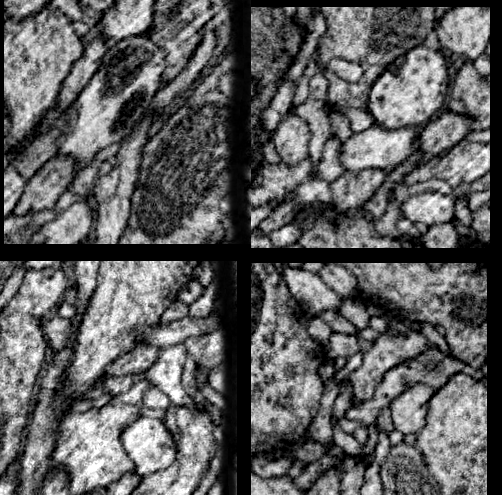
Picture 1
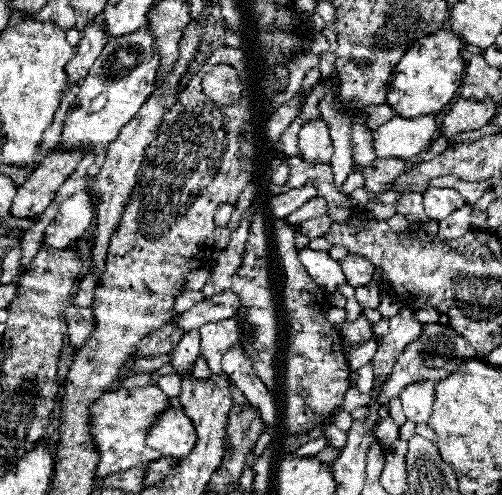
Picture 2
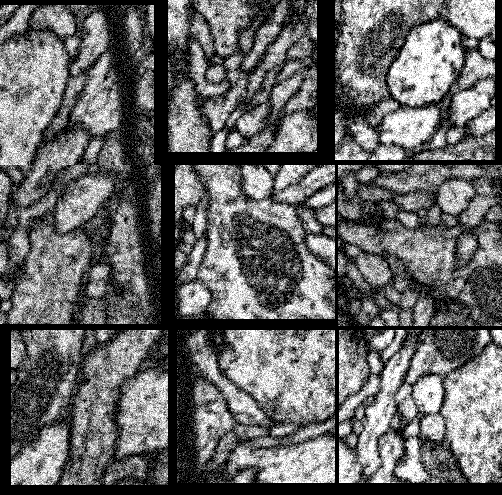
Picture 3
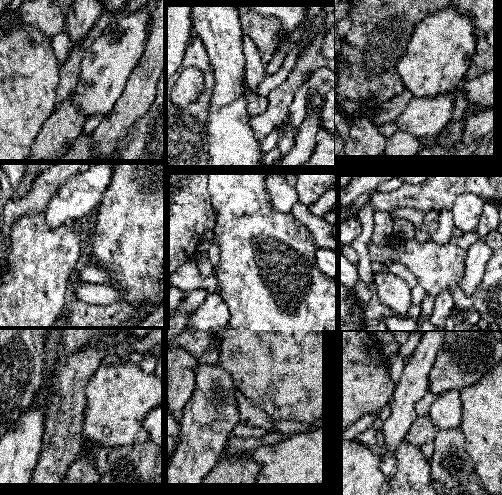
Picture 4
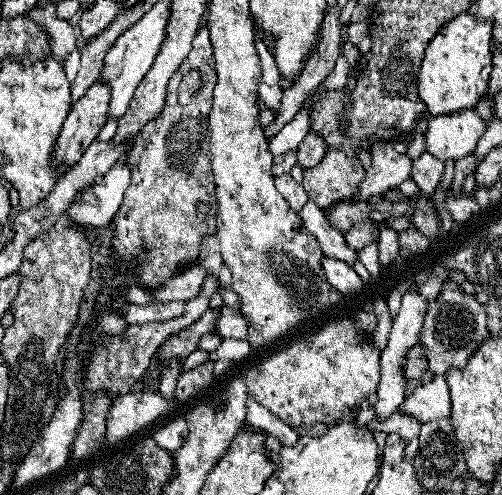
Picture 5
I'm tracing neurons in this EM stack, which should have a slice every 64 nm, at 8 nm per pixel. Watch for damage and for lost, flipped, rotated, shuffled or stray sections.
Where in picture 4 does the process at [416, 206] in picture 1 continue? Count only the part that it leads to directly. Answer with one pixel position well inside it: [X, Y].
[467, 211]

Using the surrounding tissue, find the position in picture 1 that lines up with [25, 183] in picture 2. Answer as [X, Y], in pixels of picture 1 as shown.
[33, 179]

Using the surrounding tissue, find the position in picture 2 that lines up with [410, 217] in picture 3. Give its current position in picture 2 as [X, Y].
[398, 222]

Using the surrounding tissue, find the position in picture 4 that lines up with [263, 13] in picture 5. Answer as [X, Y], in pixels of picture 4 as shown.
[257, 11]

